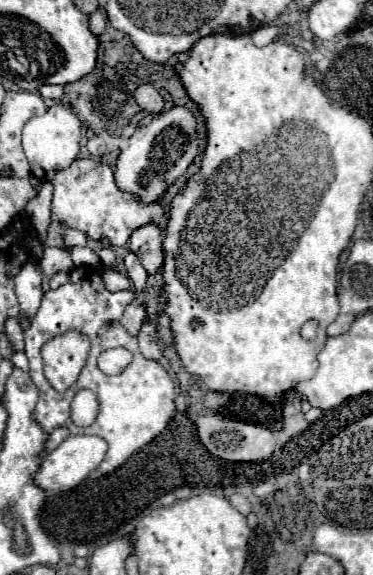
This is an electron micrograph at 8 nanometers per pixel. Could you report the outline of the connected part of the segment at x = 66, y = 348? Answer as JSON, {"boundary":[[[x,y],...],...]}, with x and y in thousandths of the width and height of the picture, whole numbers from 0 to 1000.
{"boundary":[[[180,577],[131,591],[115,605],[115,643],[137,671],[158,682],[180,678],[228,637],[239,612],[239,588],[206,577]]]}

